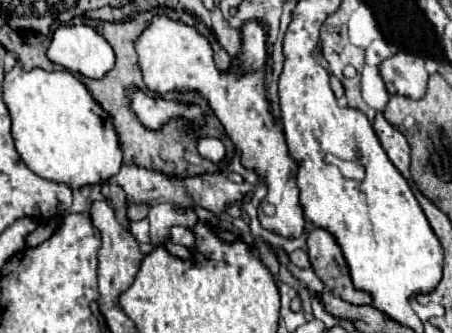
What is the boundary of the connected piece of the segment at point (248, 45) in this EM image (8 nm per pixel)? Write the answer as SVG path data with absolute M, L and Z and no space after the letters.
M154 16L152 22L136 40L138 64L144 74L146 86L156 94L168 92L200 92L216 118L224 126L228 138L240 152L240 162L244 168L254 170L256 176L268 186L264 206L270 204L274 212L268 216L260 212L260 224L280 236L292 238L300 236L306 218L300 206L300 190L296 184L296 160L292 158L282 122L270 110L270 102L264 88L264 66L268 62L268 26L264 20L248 20L242 26L240 40L240 64L220 72L214 64L212 46L206 36L202 36L194 26L182 20L172 20L168 16Z

